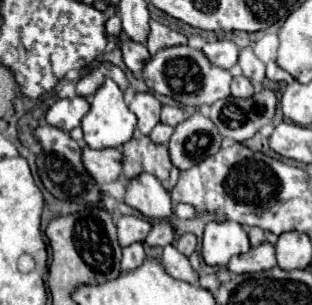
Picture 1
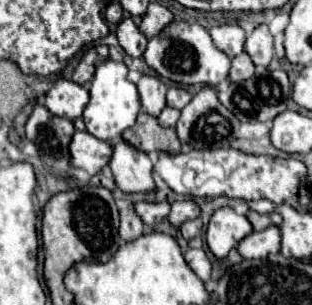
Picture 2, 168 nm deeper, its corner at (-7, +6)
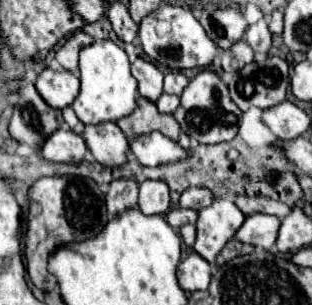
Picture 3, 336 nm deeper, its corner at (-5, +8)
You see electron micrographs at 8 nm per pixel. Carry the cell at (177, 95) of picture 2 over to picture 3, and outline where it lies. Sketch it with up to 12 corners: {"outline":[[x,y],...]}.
{"outline":[[167,74],[165,92],[181,96],[189,84],[185,74]]}

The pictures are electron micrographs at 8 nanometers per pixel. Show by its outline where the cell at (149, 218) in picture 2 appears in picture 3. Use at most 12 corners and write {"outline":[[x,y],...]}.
{"outline":[[161,180],[139,188],[139,210],[147,216],[169,210],[169,188]]}

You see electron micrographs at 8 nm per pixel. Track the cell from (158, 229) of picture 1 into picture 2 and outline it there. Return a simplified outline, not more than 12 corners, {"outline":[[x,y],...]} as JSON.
{"outline":[[193,200],[171,204],[169,222],[179,228],[197,218],[201,208]]}

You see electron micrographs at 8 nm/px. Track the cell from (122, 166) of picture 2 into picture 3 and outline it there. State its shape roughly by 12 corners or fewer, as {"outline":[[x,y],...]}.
{"outline":[[117,124],[85,126],[91,154],[103,166],[125,164],[129,140]]}

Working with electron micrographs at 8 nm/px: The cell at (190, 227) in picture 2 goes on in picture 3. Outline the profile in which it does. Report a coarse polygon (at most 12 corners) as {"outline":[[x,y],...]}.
{"outline":[[171,210],[167,222],[171,228],[195,222],[195,210]]}

